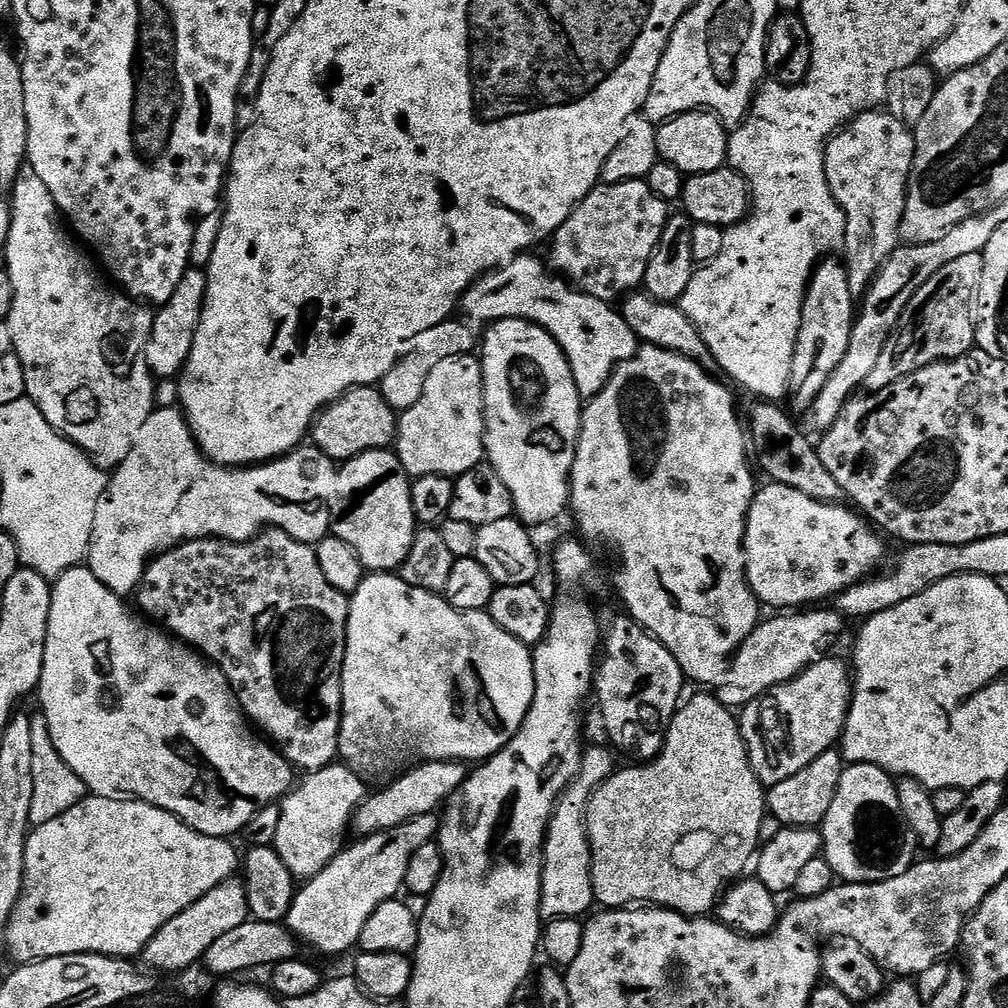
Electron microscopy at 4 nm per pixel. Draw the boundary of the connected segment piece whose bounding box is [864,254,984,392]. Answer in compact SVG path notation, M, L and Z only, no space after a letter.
M981 254L954 258L954 262L946 262L946 266L942 266L942 270L938 270L938 274L934 274L934 278L930 278L930 282L926 282L926 286L922 286L914 298L910 298L902 318L896 324L896 331L878 357L878 366L874 366L870 378L866 378L864 388L868 392L882 390L927 364L953 360L973 351L976 342L974 301L983 265L984 257Z

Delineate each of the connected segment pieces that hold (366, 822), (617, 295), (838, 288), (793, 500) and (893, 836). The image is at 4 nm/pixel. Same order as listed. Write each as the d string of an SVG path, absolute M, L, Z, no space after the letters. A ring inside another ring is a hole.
M429 760L415 765L397 775L391 782L385 783L388 785L381 792L376 792L373 796L371 793L356 809L351 827L357 832L357 837L363 838L376 832L384 832L387 828L402 826L422 814L433 814L459 788L464 787L469 776L469 769L455 760Z
M647 179L627 180L617 184L603 182L597 184L592 192L586 194L586 198L577 204L570 218L562 222L556 235L551 237L551 267L563 273L579 291L599 300L619 301L643 285L646 266L662 238L662 230L668 225L670 215L668 208L670 208L669 201L658 198L658 194L650 190Z
M824 258L812 270L812 278L804 295L802 322L798 330L798 342L794 346L794 358L790 362L790 382L787 399L798 411L807 413L822 394L830 374L846 358L850 346L852 322L858 315L857 301L850 294L848 269L836 258Z
M768 482L765 485L765 488L763 485L757 491L756 497L753 498L748 511L748 521L744 523L744 573L752 588L752 593L756 595L756 599L760 601L761 605L768 607L769 604L770 607L776 608L772 610L796 610L801 606L816 606L821 602L831 601L850 586L857 584L858 581L867 580L885 563L884 544L880 541L882 539L881 533L859 511L853 510L851 507L844 508L843 503L824 504L820 500L802 494L802 490L794 490L790 486L782 486L775 482Z
M848 764L838 782L834 802L822 825L822 855L830 862L841 881L850 884L877 884L898 874L906 874L913 864L917 863L918 845L916 835L910 830L902 814L902 806L896 793L897 781L883 768L873 764Z

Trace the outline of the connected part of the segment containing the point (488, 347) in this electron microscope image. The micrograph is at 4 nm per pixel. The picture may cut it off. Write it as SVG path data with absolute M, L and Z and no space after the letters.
M497 320L485 332L488 333L485 336L483 333L482 347L479 349L478 355L482 366L482 374L484 375L484 450L486 460L498 474L498 478L502 478L502 482L506 482L506 490L510 490L512 495L512 506L515 515L528 526L548 524L551 520L558 519L563 512L565 515L570 504L570 481L576 443L580 437L582 397L578 386L574 382L574 374L570 370L570 362L566 358L566 354L558 346L556 339L545 328L539 328L537 324L531 324L528 320Z

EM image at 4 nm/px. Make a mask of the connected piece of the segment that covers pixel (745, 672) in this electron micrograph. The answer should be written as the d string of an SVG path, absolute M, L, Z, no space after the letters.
M816 606L811 610L796 610L791 614L776 614L773 620L761 619L753 632L745 638L730 661L726 679L719 685L718 697L725 706L743 710L764 692L784 684L816 664L832 644L846 623L841 613L828 606Z

